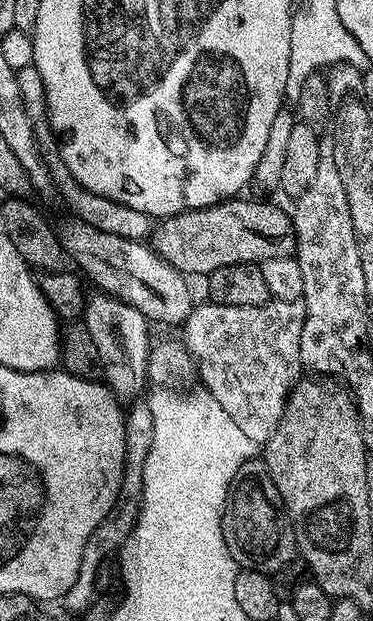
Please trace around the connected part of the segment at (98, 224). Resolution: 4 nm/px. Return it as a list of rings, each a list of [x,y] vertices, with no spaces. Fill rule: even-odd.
[[[33,65],[20,67],[16,72],[18,81],[18,93],[22,93],[22,105],[26,109],[26,117],[30,117],[30,125],[34,129],[34,137],[40,146],[40,152],[48,171],[52,175],[52,185],[56,193],[64,198],[64,203],[69,207],[71,214],[77,219],[86,221],[86,225],[94,225],[94,229],[102,229],[102,233],[115,233],[118,237],[127,239],[147,240],[151,236],[154,226],[153,220],[146,213],[138,213],[138,209],[130,209],[118,201],[110,201],[110,197],[102,197],[90,189],[86,189],[66,169],[66,161],[60,156],[60,144],[52,134],[52,126],[48,120],[48,106],[46,105],[46,89],[42,81],[42,73]]]

